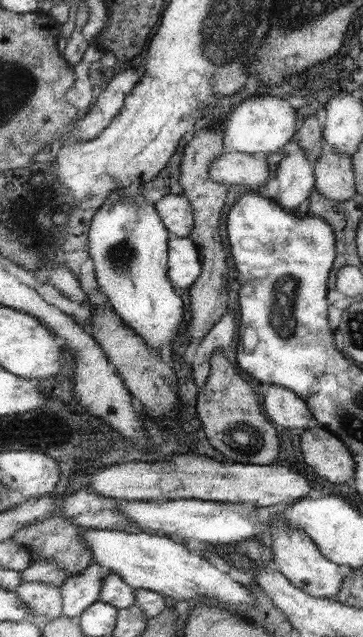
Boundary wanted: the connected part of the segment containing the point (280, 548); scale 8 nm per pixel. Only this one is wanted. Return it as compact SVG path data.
M283 519L275 520L271 523L269 531L272 546L273 562L280 567L280 571L304 592L315 596L316 598L326 598L328 600L336 600L336 596L342 590L344 584L344 574L340 572L339 564L332 562L326 555L322 554L319 546L316 545L310 536L301 529L294 529L288 525Z

